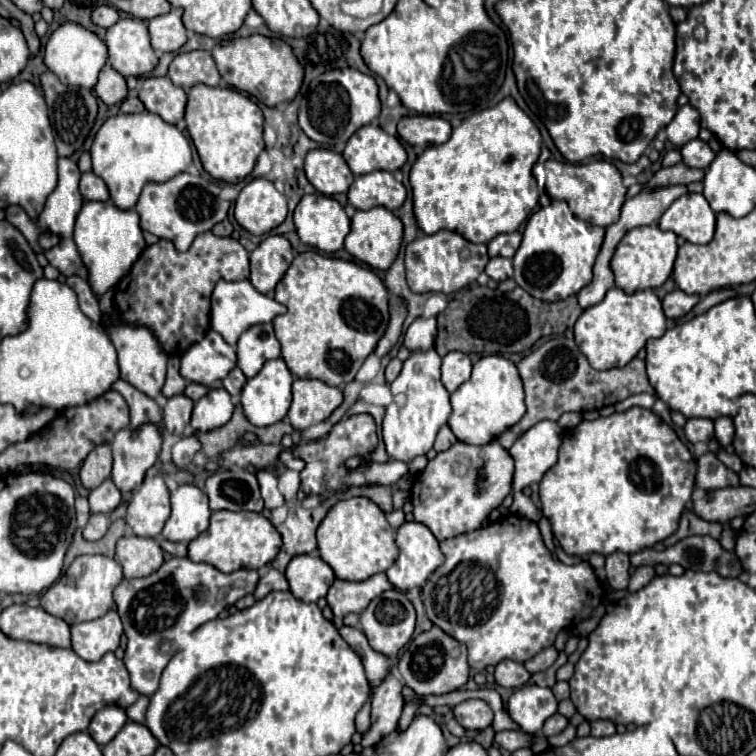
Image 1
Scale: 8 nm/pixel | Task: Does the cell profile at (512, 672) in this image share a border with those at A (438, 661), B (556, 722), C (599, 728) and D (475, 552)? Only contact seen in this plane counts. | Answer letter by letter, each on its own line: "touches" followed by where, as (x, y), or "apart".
A: apart
B: apart
C: apart
D: touches (510, 660)

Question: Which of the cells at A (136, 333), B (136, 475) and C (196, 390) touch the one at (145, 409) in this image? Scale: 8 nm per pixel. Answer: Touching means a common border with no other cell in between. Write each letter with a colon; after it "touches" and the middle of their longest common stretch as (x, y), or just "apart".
A: touches (137, 388)
B: touches (144, 425)
C: apart

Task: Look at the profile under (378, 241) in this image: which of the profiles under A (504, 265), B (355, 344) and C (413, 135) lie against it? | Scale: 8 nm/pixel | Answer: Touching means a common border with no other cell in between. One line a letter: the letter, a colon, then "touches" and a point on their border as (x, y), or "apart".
A: apart
B: touches (365, 265)
C: apart

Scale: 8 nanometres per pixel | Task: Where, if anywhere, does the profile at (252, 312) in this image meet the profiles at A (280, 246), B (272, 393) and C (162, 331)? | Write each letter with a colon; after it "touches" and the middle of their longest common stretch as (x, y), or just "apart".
A: touches (258, 290)
B: apart
C: touches (211, 294)

